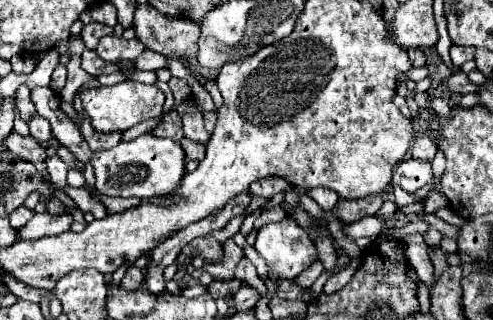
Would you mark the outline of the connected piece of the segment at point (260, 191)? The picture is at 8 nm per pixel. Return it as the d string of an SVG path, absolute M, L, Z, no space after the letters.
M263 177L261 181L253 181L253 185L249 187L253 197L265 197L271 199L275 193L279 191L287 191L291 185L283 179L283 177Z

